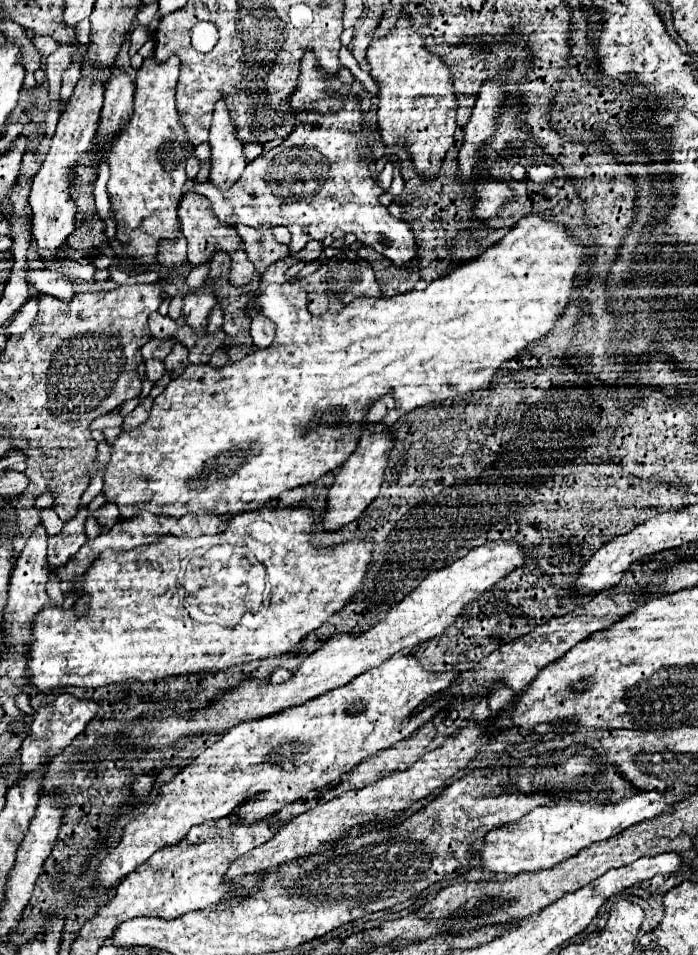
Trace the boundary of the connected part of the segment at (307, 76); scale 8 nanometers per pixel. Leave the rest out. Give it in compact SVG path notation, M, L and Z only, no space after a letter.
M305 50L301 58L301 70L299 70L299 86L289 96L289 104L293 110L299 112L339 112L339 108L345 108L345 100L363 100L365 86L355 80L351 84L343 84L339 76L331 76L319 66L319 60L315 58L313 50Z

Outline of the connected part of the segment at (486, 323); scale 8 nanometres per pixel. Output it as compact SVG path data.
M529 214L529 216L521 218L503 240L489 246L475 260L461 264L451 274L433 280L425 290L413 290L413 292L397 294L391 298L385 298L385 296L383 298L357 298L347 308L343 308L343 312L337 312L337 314L327 312L321 316L313 316L307 310L307 293L303 288L299 288L297 283L271 284L263 292L263 296L259 300L259 308L265 316L269 316L276 326L273 344L265 350L255 350L255 352L247 354L243 360L239 360L235 364L227 364L221 368L215 368L211 364L187 364L187 368L183 370L185 378L183 378L183 374L177 376L175 380L169 382L169 386L163 390L163 394L159 394L155 398L149 420L143 422L141 426L133 428L133 430L121 432L119 438L113 442L111 460L103 472L103 496L107 498L107 502L117 504L123 520L131 520L133 514L137 514L141 510L153 512L157 516L171 516L171 518L179 520L189 512L211 512L211 514L223 516L227 512L239 514L245 510L259 510L269 500L277 498L281 492L315 482L317 478L321 478L327 472L341 466L355 452L355 446L357 446L359 436L361 436L359 432L361 432L363 416L367 414L367 410L371 408L371 404L379 396L391 392L393 388L395 388L397 406L395 406L395 420L393 420L393 412L391 412L391 416L387 416L389 424L397 422L403 414L411 412L413 408L425 406L427 402L445 400L445 398L453 398L459 394L475 394L479 390L491 388L491 382L493 382L497 370L501 368L501 364L515 360L529 344L547 336L553 330L555 322L563 316L565 308L571 302L571 294L579 286L577 274L579 274L579 268L583 266L585 250L587 250L587 246L579 244L577 238L573 238L569 234L565 224L557 224L557 222L539 218L535 214Z

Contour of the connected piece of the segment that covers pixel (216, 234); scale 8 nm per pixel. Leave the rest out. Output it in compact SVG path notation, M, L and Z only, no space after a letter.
M187 192L183 198L181 198L181 204L177 208L177 214L179 214L179 224L181 224L181 232L183 236L187 238L189 242L189 250L187 250L187 262L191 266L197 266L201 262L207 262L211 260L213 252L219 248L219 250L225 250L229 256L231 256L231 284L233 286L243 286L243 276L253 276L251 272L255 272L253 264L249 262L247 254L243 252L243 244L241 244L241 238L237 236L235 228L233 226L227 226L227 224L221 224L217 220L217 216L213 214L211 210L211 204L205 196L201 194L193 194L193 192Z

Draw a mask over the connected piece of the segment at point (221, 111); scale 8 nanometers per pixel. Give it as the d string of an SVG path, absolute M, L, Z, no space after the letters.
M225 98L215 104L213 124L211 124L211 174L209 180L221 188L229 188L241 178L245 168L243 148L245 144L237 138L237 126L225 106Z

